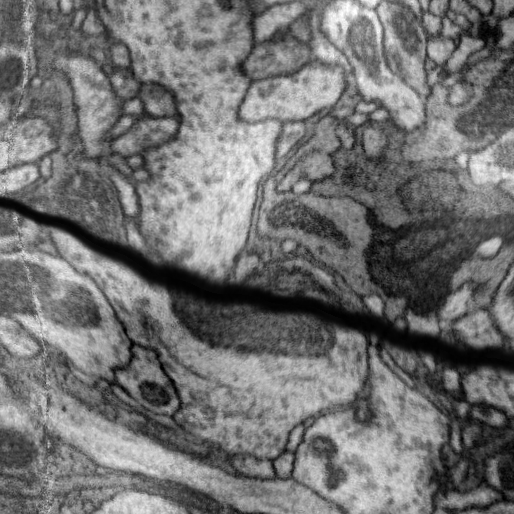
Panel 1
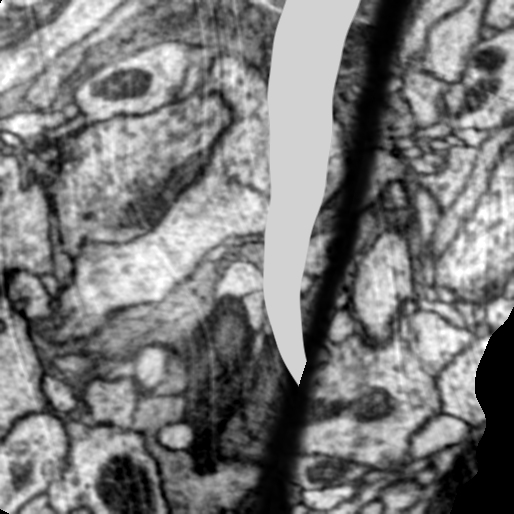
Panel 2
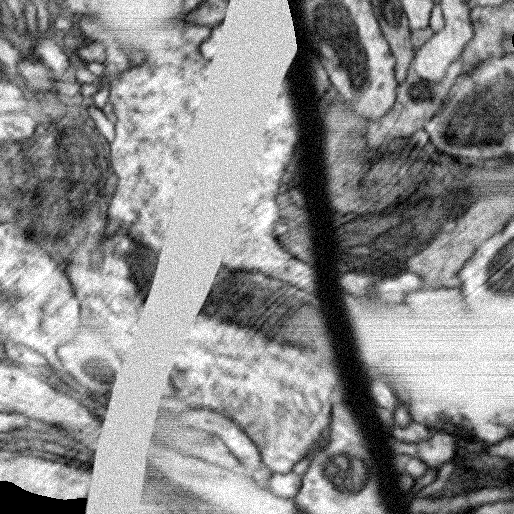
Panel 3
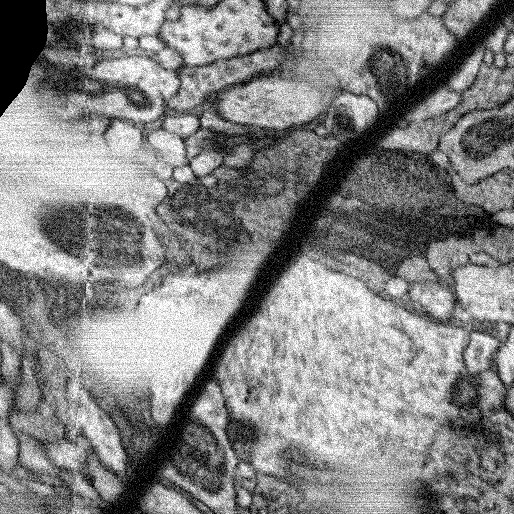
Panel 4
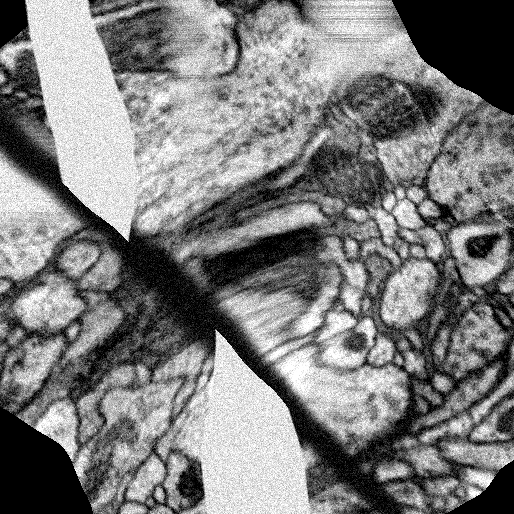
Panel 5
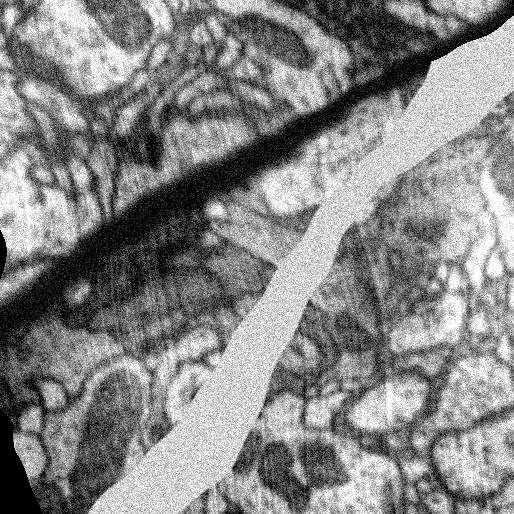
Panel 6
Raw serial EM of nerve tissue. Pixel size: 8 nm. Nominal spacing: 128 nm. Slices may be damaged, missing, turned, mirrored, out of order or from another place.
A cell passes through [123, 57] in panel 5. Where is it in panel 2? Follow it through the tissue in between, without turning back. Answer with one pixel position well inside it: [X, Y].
[150, 79]

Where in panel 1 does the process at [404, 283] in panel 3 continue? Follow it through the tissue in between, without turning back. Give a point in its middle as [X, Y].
[459, 303]

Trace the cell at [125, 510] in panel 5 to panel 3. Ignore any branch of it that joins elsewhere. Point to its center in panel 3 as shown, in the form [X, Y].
[433, 58]

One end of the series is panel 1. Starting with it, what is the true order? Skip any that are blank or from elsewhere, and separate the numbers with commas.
1, 3, 2, 6, 4, 5

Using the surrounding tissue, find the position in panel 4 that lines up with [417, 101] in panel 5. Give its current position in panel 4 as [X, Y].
[84, 239]

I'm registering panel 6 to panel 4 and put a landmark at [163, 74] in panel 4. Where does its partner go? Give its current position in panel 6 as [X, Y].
[508, 381]

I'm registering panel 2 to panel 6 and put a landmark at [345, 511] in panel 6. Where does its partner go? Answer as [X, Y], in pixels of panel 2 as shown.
[427, 375]

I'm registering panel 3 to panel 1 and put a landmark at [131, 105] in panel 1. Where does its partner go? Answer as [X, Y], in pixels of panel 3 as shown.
[106, 49]

